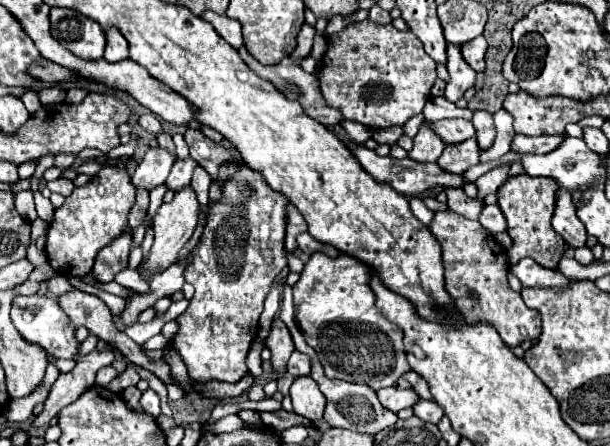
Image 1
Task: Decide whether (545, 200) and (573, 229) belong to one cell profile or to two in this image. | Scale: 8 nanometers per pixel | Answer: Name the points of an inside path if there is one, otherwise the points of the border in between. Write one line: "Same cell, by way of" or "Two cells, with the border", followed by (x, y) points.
Two cells, with the border (560, 187), (556, 193), (555, 211), (552, 217), (552, 225), (555, 229), (555, 232), (559, 234), (559, 236), (563, 238), (563, 240), (566, 243)

